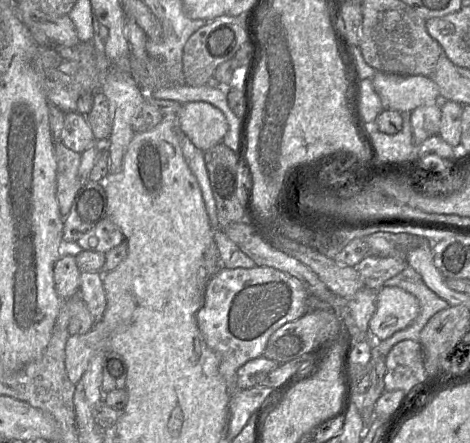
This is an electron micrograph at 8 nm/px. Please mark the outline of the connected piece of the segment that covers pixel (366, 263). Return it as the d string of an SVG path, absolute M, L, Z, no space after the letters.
M366 256L354 269L360 274L365 287L380 290L384 283L408 266L405 259Z

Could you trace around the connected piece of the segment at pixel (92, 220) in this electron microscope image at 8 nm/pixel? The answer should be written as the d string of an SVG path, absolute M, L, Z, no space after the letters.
M87 181L78 191L63 222L62 239L77 242L107 215L107 198L99 182Z

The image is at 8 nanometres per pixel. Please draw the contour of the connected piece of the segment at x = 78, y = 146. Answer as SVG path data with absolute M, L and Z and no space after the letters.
M77 112L64 113L61 141L68 149L79 154L96 143L86 116Z

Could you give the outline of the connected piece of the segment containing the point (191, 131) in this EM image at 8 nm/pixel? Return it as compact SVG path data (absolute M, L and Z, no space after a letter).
M189 102L179 110L181 131L200 150L207 151L222 142L229 130L225 115L208 102Z

